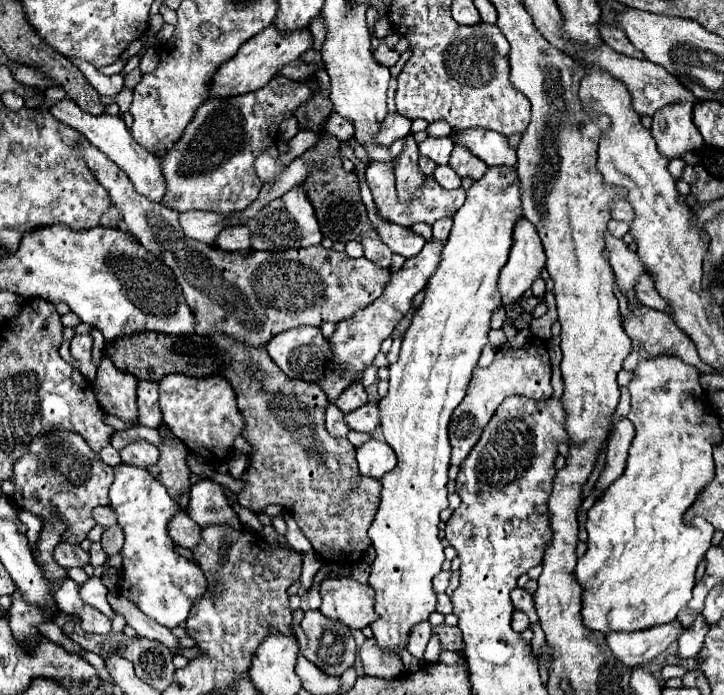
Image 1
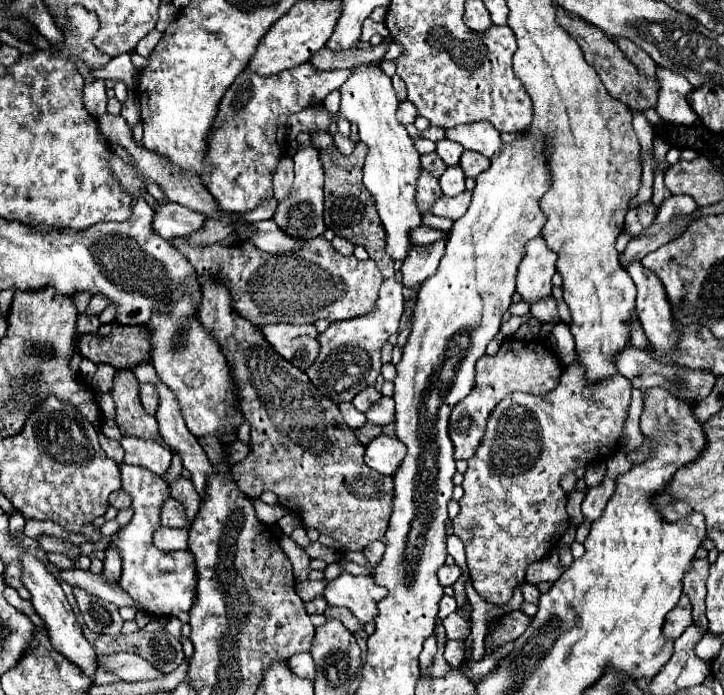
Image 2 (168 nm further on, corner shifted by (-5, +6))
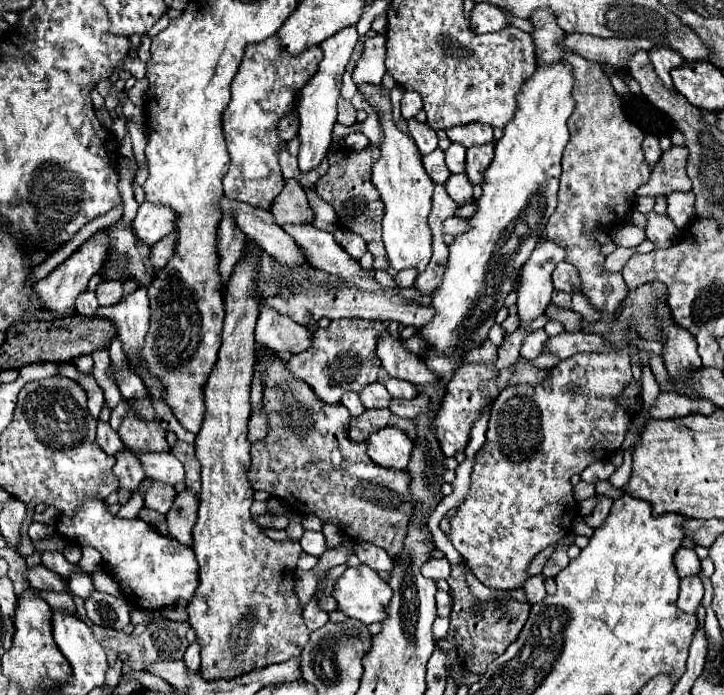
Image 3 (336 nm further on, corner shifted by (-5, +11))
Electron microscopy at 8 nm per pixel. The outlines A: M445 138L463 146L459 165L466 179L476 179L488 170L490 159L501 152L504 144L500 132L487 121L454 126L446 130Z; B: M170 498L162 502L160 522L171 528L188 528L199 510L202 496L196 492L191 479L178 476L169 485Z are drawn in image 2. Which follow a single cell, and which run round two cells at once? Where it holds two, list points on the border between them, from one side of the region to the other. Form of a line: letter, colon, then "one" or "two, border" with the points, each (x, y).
A: two, border (464, 150), (469, 149), (482, 153), (489, 159)
B: two, border (170, 497), (174, 497), (184, 507), (184, 514), (188, 525)

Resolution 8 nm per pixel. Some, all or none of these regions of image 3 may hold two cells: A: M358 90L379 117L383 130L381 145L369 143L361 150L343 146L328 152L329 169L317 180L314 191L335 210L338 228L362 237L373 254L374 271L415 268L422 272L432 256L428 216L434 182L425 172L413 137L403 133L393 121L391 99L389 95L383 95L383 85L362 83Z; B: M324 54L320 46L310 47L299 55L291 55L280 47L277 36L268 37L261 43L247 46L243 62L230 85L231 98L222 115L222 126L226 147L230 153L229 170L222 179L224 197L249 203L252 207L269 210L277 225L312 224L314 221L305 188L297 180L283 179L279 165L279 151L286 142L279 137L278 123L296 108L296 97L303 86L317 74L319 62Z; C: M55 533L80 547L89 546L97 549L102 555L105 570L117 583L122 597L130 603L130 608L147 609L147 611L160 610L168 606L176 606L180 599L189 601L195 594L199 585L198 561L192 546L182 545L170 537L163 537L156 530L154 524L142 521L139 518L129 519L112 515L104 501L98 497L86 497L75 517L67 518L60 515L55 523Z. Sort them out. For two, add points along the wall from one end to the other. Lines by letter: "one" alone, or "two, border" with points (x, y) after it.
A: two, border (379, 147), (379, 156), (371, 166), (370, 180), (383, 204), (381, 239), (391, 267)
B: two, border (285, 180), (280, 193), (272, 201), (269, 209)
C: one

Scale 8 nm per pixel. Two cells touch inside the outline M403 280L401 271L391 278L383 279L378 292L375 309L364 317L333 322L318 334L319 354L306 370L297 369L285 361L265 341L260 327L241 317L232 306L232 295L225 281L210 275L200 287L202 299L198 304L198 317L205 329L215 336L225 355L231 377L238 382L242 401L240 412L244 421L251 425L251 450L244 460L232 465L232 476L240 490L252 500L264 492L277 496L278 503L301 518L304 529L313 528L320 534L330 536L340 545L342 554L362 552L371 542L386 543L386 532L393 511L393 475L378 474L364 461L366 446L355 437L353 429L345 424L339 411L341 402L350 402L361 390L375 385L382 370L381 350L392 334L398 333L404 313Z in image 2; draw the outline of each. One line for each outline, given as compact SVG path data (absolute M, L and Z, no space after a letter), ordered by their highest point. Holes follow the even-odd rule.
M401 271L383 279L375 309L364 317L333 322L318 334L319 354L305 371L313 386L335 404L350 402L361 390L375 385L382 370L381 350L392 334L398 333L404 313L403 280Z
M210 275L200 287L202 299L198 304L198 317L205 329L215 336L225 355L231 377L238 382L242 401L240 412L251 425L251 450L244 460L232 465L232 476L240 490L252 500L264 492L277 496L278 503L301 518L304 529L313 528L330 536L340 545L342 554L362 552L371 542L386 543L386 532L393 511L393 475L378 474L364 461L366 446L355 437L353 429L345 424L338 404L330 401L313 386L304 370L285 361L265 341L260 327L241 317L232 306L232 295L225 281Z

